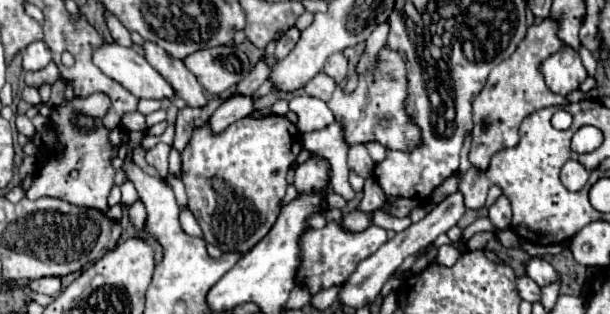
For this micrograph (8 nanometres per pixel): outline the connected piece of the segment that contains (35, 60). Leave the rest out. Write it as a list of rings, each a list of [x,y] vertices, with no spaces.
[[[34,41],[22,53],[22,67],[26,71],[40,71],[52,61],[52,51],[44,41]]]

